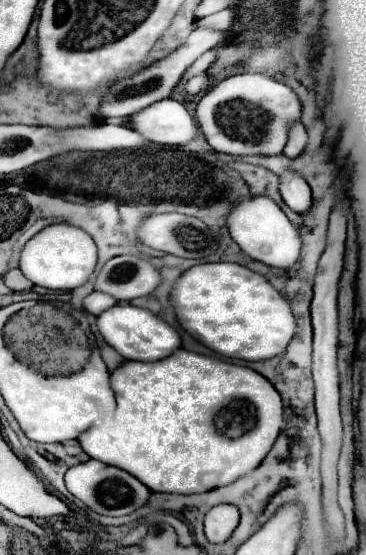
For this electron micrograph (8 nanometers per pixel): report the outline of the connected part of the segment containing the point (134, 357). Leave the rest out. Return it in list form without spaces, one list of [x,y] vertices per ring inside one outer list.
[[[116,303],[98,315],[98,331],[102,333],[104,341],[128,361],[160,361],[180,347],[180,335],[174,327],[170,327],[152,311],[134,307],[130,303]]]

